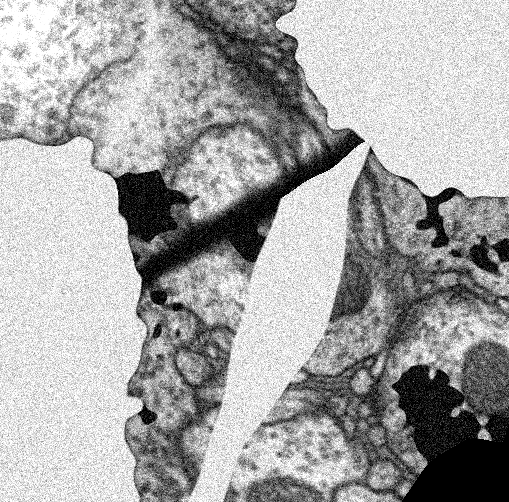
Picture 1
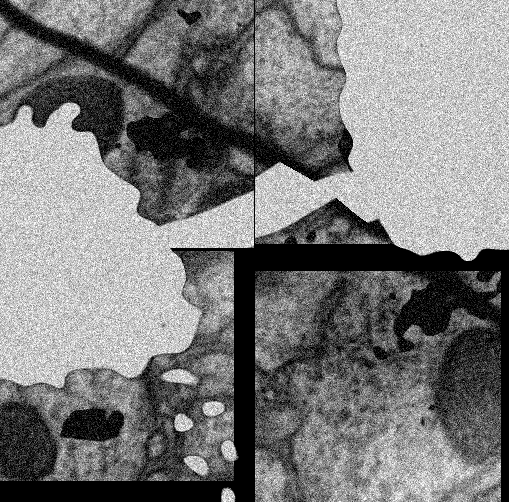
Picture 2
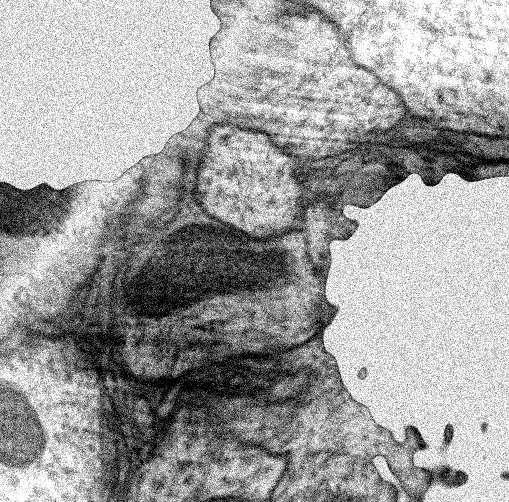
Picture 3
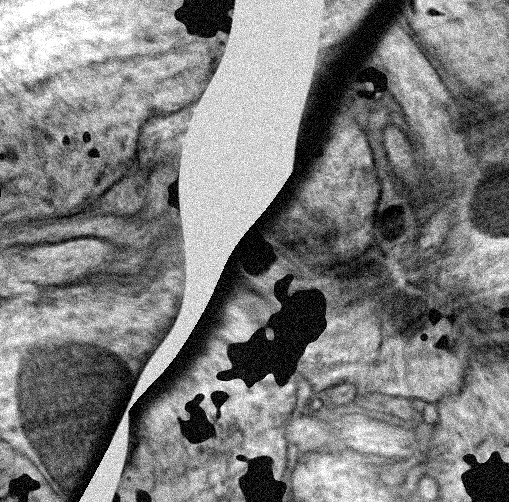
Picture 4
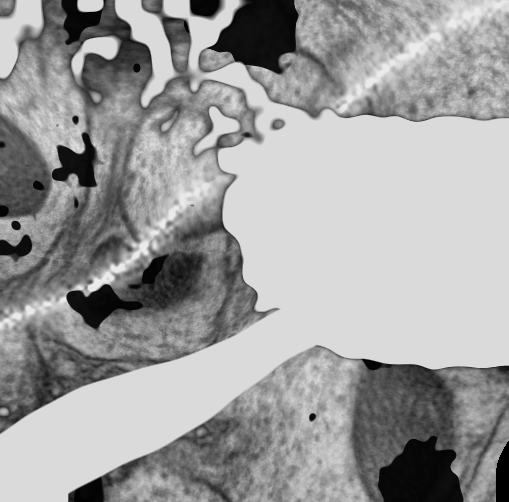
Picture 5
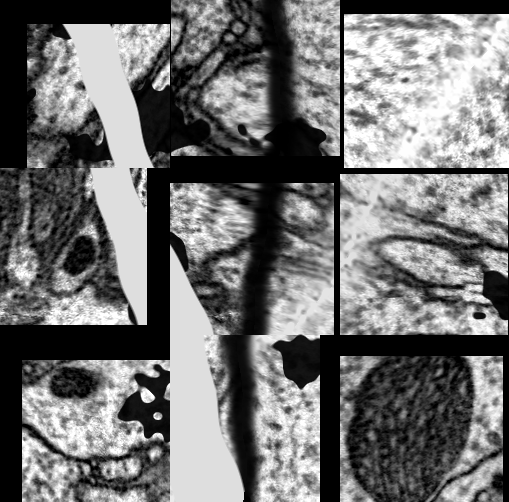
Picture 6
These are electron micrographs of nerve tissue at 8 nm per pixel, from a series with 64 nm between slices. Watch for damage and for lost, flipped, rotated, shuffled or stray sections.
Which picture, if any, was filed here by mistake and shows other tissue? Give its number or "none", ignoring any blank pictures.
none

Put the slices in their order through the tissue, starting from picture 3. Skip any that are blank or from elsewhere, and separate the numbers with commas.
3, 5, 1, 2, 4, 6

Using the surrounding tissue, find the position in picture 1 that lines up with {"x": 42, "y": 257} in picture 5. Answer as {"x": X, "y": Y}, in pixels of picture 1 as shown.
{"x": 389, "y": 232}

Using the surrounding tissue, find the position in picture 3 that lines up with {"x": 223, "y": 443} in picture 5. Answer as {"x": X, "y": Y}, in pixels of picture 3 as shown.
{"x": 266, "y": 392}

